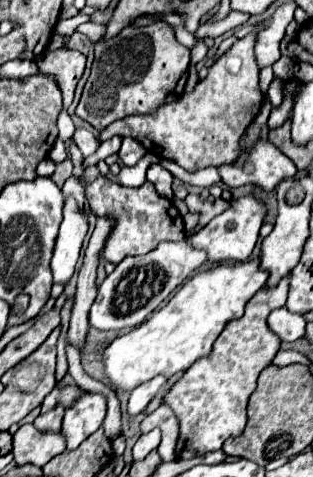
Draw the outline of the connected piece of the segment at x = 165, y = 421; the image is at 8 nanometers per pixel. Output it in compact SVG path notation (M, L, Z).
M160 405L154 413L150 413L140 429L142 433L148 433L152 431L154 427L158 427L162 431L162 441L158 445L158 453L164 461L170 461L174 459L174 447L176 447L176 437L178 437L178 419L174 417L174 413L166 407L166 405Z

